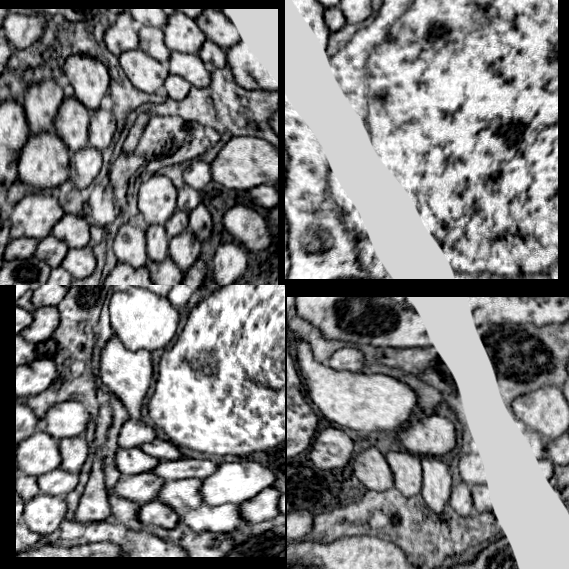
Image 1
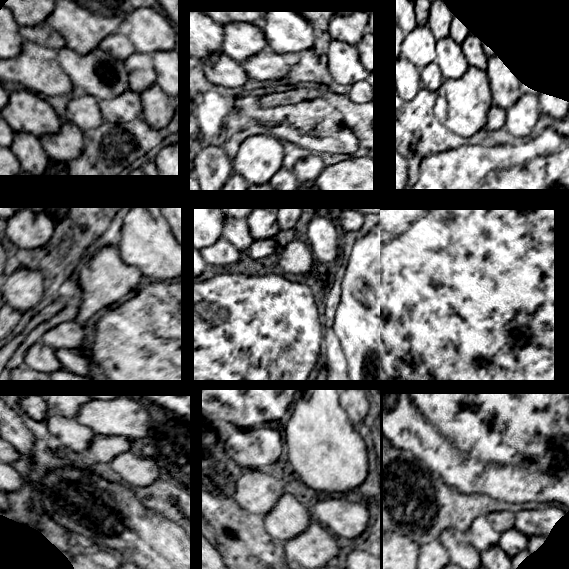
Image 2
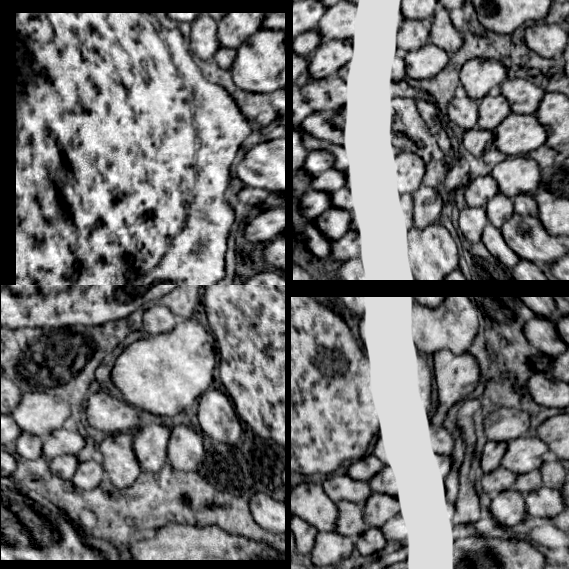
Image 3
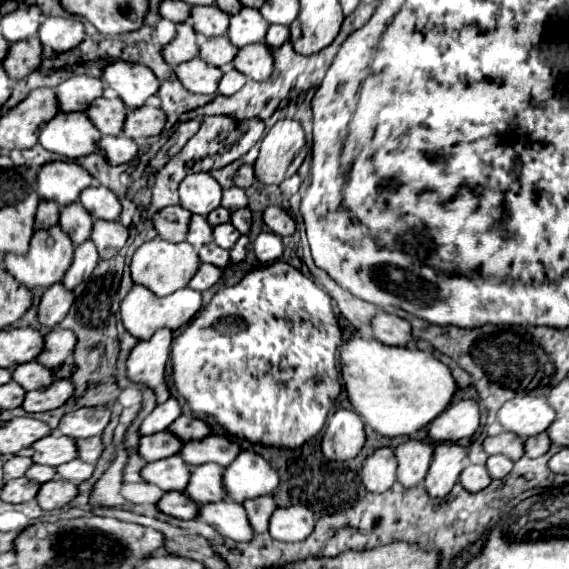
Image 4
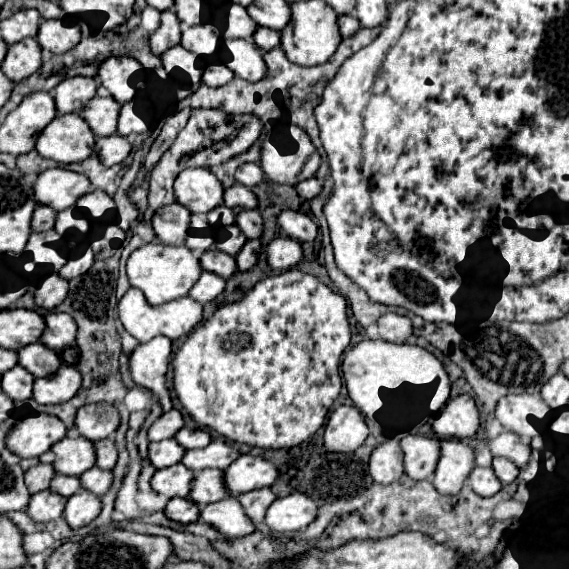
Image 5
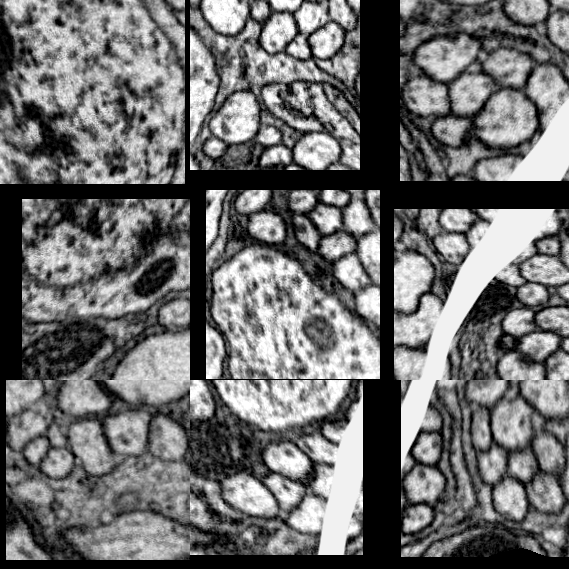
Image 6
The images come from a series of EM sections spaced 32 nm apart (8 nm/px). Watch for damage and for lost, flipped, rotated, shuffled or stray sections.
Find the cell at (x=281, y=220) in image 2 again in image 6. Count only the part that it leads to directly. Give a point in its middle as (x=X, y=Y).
(x=301, y=199)

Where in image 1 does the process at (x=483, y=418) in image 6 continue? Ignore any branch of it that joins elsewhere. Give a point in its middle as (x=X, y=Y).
(x=75, y=449)

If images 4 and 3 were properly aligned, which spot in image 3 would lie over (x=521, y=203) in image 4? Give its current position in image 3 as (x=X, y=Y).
(x=59, y=245)

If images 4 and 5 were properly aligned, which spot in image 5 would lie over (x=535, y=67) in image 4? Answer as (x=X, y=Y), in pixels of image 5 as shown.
(x=532, y=81)

